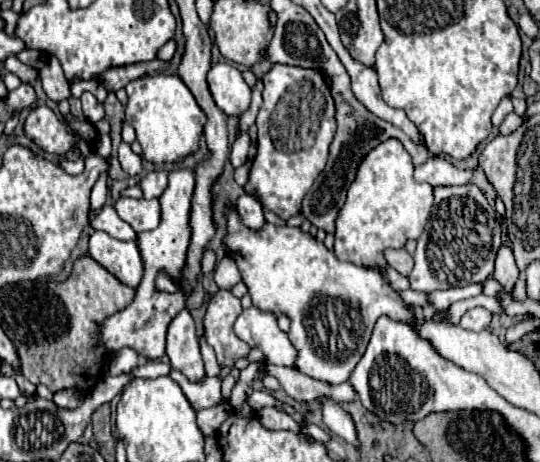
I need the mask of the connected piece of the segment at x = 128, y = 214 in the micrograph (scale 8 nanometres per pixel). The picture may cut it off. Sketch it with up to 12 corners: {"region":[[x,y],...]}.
{"region":[[120,198],[120,218],[136,232],[160,224],[158,198]]}

